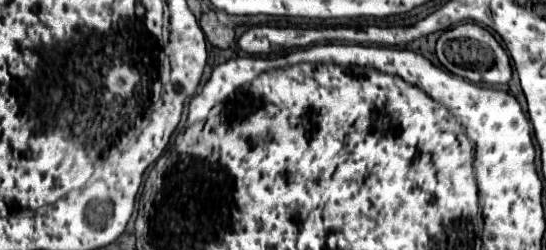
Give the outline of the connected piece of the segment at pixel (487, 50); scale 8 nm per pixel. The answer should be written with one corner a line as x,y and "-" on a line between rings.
463,22
463,24
457,24
455,28
445,30
437,40
437,58
451,74
467,78
475,84
483,82
491,86
503,86
503,84
509,84
513,76
507,52
501,48
501,44
487,28
475,22

